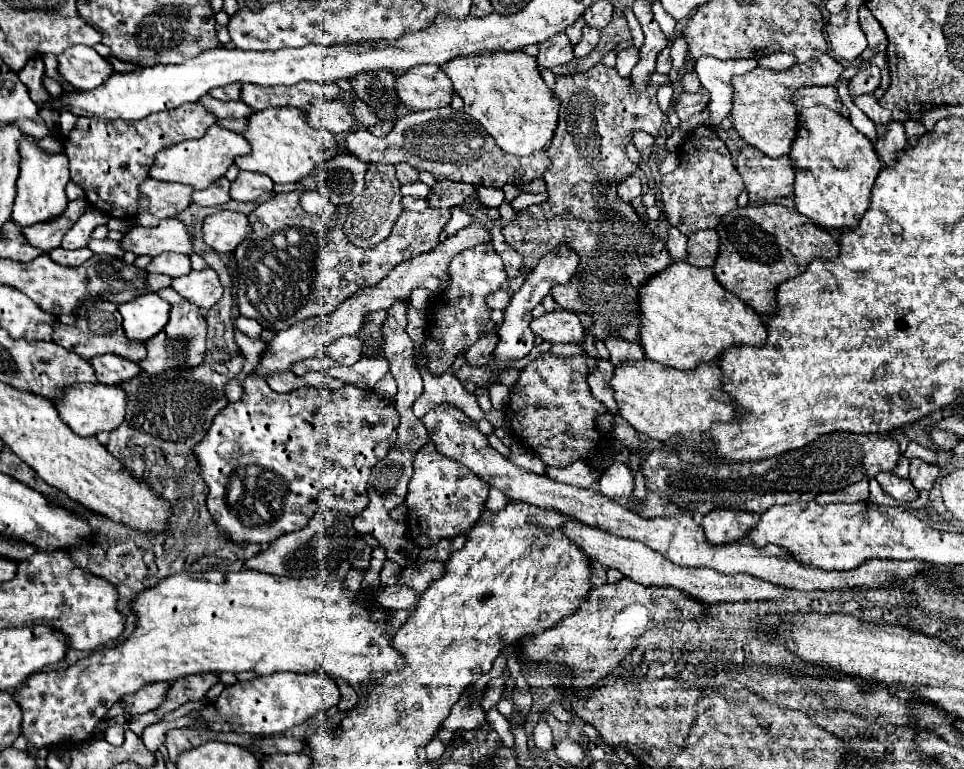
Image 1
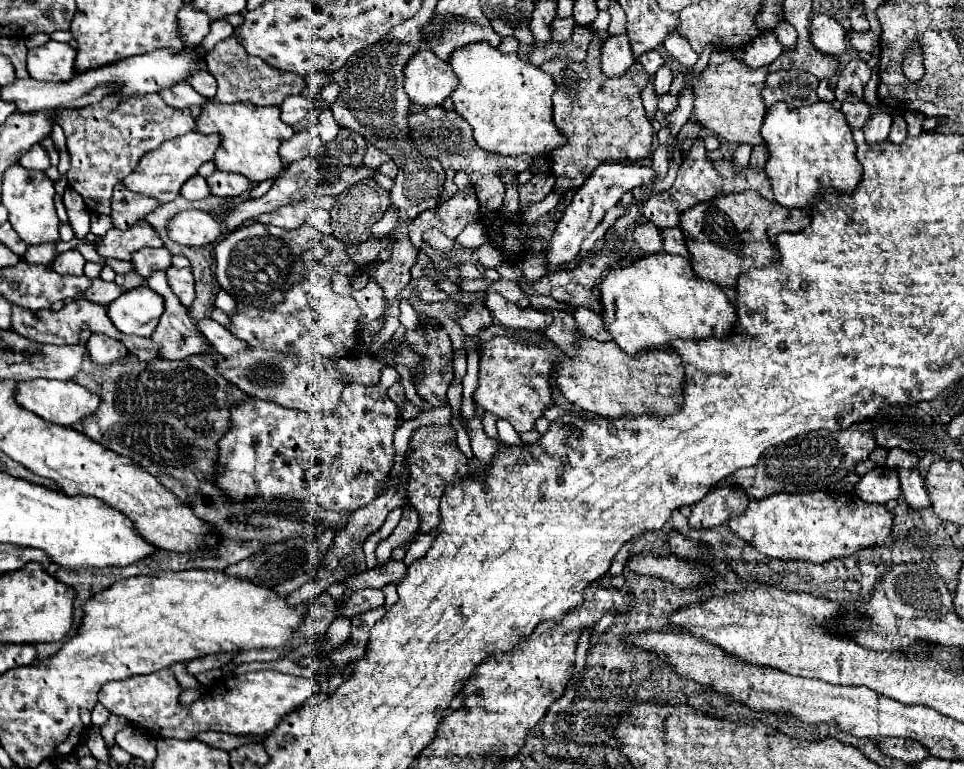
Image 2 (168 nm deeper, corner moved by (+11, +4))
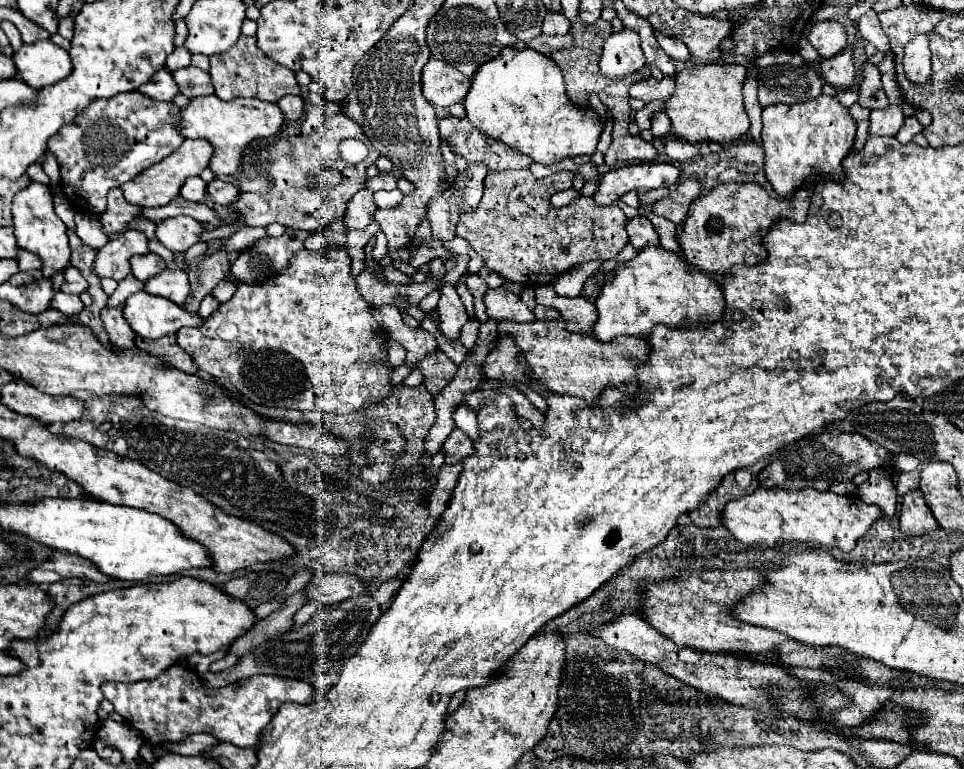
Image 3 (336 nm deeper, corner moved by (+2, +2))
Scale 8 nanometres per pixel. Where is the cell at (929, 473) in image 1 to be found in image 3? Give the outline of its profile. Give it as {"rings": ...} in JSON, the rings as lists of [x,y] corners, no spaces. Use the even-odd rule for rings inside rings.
{"rings":[[[918,488],[910,490],[902,498],[900,524],[902,524],[902,530],[908,534],[926,534],[926,532],[936,530],[938,522],[934,514],[928,510],[928,504]]]}

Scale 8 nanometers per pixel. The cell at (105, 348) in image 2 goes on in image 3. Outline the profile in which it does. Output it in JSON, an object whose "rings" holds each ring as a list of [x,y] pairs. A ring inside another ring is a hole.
{"rings":[[[122,306],[120,308],[104,308],[100,314],[104,328],[108,332],[108,340],[118,350],[132,350],[134,348],[134,332],[122,318]]]}

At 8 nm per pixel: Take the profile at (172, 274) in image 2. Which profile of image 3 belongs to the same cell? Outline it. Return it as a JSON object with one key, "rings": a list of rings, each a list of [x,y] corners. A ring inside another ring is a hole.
{"rings":[[[176,268],[176,270],[162,270],[158,276],[150,278],[146,282],[146,292],[168,298],[176,304],[184,304],[186,298],[190,296],[192,288],[190,288],[190,280],[188,280],[188,272]]]}

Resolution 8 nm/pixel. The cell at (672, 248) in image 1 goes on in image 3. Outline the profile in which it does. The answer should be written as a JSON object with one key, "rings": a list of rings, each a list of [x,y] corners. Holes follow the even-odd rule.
{"rings":[[[636,216],[636,218],[630,218],[626,222],[626,230],[628,230],[628,238],[630,238],[630,244],[636,248],[636,250],[644,250],[648,246],[660,246],[658,242],[658,234],[652,226],[652,222],[644,216]]]}

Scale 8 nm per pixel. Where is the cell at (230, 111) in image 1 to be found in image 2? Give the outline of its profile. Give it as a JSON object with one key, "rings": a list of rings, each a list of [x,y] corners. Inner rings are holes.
{"rings":[[[185,82],[185,84],[173,84],[173,88],[165,88],[165,92],[159,92],[159,96],[173,108],[189,108],[193,104],[203,106],[207,98],[197,96],[197,92]]]}

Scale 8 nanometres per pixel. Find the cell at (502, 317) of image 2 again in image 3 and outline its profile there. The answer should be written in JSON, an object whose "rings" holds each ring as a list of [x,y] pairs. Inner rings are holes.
{"rings":[[[494,288],[488,290],[484,296],[486,312],[494,320],[514,320],[514,322],[534,322],[534,312],[526,308],[526,304],[520,300],[520,296],[508,292],[506,288]]]}

